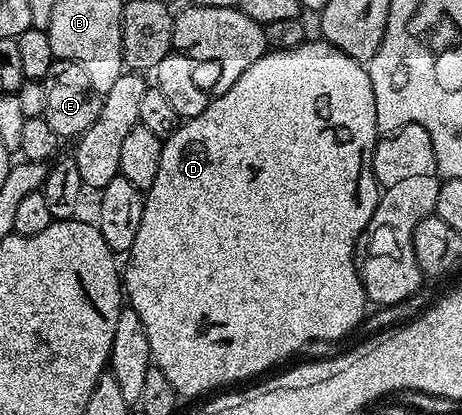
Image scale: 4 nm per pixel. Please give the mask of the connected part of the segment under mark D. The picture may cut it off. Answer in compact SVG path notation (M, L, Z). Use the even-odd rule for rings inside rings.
M309 38L309 39L306 39L306 41L305 41L305 43L304 43L304 44L300 44L300 45L299 45L299 46L295 46L295 47L294 47L294 48L292 48L292 49L291 49L291 50L269 50L269 51L266 51L266 53L265 53L265 55L263 55L263 56L260 56L260 57L259 57L259 59L257 59L257 60L256 60L256 61L255 61L255 62L251 62L251 66L247 66L247 70L243 70L243 74L239 74L239 78L235 78L235 86L231 86L231 87L230 87L230 88L229 88L229 89L227 89L227 90L226 90L226 91L225 91L225 92L217 92L217 93L216 93L216 95L214 95L214 96L213 96L213 97L212 97L212 99L210 99L210 102L209 102L209 105L208 105L208 106L207 106L207 110L203 110L203 114L195 114L195 118L191 118L191 119L190 119L190 120L187 120L187 121L184 121L184 122L181 122L181 123L178 123L178 125L177 125L177 128L176 128L176 130L174 130L174 132L172 132L172 134L170 134L170 135L169 135L169 137L167 137L167 138L166 138L166 140L165 140L165 141L164 141L164 142L163 142L163 143L162 143L162 146L161 146L161 157L160 157L160 158L159 158L159 174L155 174L155 182L154 182L154 183L153 183L153 184L152 184L152 185L151 185L151 187L150 187L150 188L149 188L149 189L148 189L148 190L147 190L147 191L146 191L146 192L145 192L145 193L144 193L144 198L145 198L145 205L144 205L144 206L143 206L143 218L142 218L142 219L141 219L141 221L140 221L140 222L139 222L139 234L135 234L135 242L134 242L134 243L133 243L133 245L131 245L131 247L129 247L129 251L128 251L128 253L127 253L127 259L129 259L129 265L127 265L127 266L126 266L126 268L125 268L125 265L124 265L124 268L123 268L123 292L124 292L124 295L125 295L125 296L126 296L126 297L127 297L127 304L128 304L128 307L131 307L131 308L133 308L133 309L134 309L134 310L135 310L135 314L139 314L139 322L143 322L143 330L147 330L147 342L148 342L148 343L149 343L149 355L150 355L150 357L151 357L151 360L152 360L152 363L153 363L153 364L154 364L154 365L155 365L155 367L157 367L157 368L158 368L158 369L159 369L159 370L163 370L163 374L167 374L167 382L171 382L171 386L175 386L175 390L176 390L176 391L177 391L177 394L178 394L178 397L181 397L181 398L185 398L185 396L201 396L201 395L203 395L203 394L204 394L204 392L209 392L209 391L210 391L210 392L209 392L209 393L212 393L212 392L213 392L213 391L214 391L214 390L221 390L221 389L224 389L224 388L225 388L225 387L226 387L226 386L233 386L233 385L236 385L236 384L233 384L233 383L235 383L235 382L236 382L236 380L249 380L249 379L250 379L250 380L249 380L249 381L252 381L252 380L253 380L253 379L254 379L254 378L257 378L257 377L253 377L253 378L252 378L252 376L257 376L257 375L259 375L259 374L260 374L260 372L265 372L265 371L267 371L267 370L268 370L268 368L269 368L269 367L271 367L271 366L272 366L272 364L277 364L277 363L279 363L279 362L280 362L280 360L285 360L285 359L287 359L287 358L288 358L288 356L289 356L289 355L291 355L291 354L292 354L292 352L297 352L297 351L299 351L299 350L300 350L300 348L301 348L301 347L303 347L303 346L304 346L304 344L309 344L309 343L311 343L311 342L312 342L312 340L341 340L341 339L343 339L343 338L344 338L344 336L345 336L345 335L347 335L347 334L348 334L348 332L349 332L349 331L351 331L351 330L352 330L352 328L353 328L353 327L355 327L355 326L356 326L356 324L357 324L357 323L359 323L359 322L360 322L360 320L361 320L361 319L363 319L363 318L364 318L364 316L365 316L365 304L366 304L366 305L367 305L367 297L366 297L366 294L365 294L365 288L364 288L364 287L363 287L363 285L362 285L362 284L361 284L361 273L360 273L360 271L359 271L359 264L358 264L358 261L357 261L357 260L356 260L356 259L355 259L355 253L356 253L356 252L357 252L357 251L358 251L358 248L359 248L359 241L360 241L360 238L361 238L361 234L362 234L362 232L364 232L364 231L365 231L365 227L367 227L367 226L368 226L368 224L369 224L369 223L370 223L370 222L371 222L371 218L372 218L372 217L373 217L373 215L374 215L374 214L375 214L375 210L376 210L376 209L377 209L377 197L378 197L378 195L379 195L379 181L378 181L378 180L377 180L377 179L375 179L375 177L374 177L374 176L373 176L373 149L374 149L374 148L376 148L376 147L377 147L377 141L378 141L378 139L379 139L379 133L378 133L378 130L377 130L377 119L376 119L376 118L375 118L375 90L371 90L371 78L370 78L370 77L369 77L369 69L368 69L368 67L366 67L366 65L365 65L365 64L364 64L364 63L362 63L362 61L359 61L359 60L356 60L356 59L355 59L355 58L351 58L351 57L350 57L350 56L348 56L348 55L347 55L347 54L343 54L343 50L339 50L339 49L338 49L338 48L336 48L336 47L335 47L335 46L331 46L331 45L330 45L330 44L329 44L329 43L328 43L328 42L326 42L326 40L324 40L324 38L316 38L316 39L317 39L317 40L313 40L313 38Z

